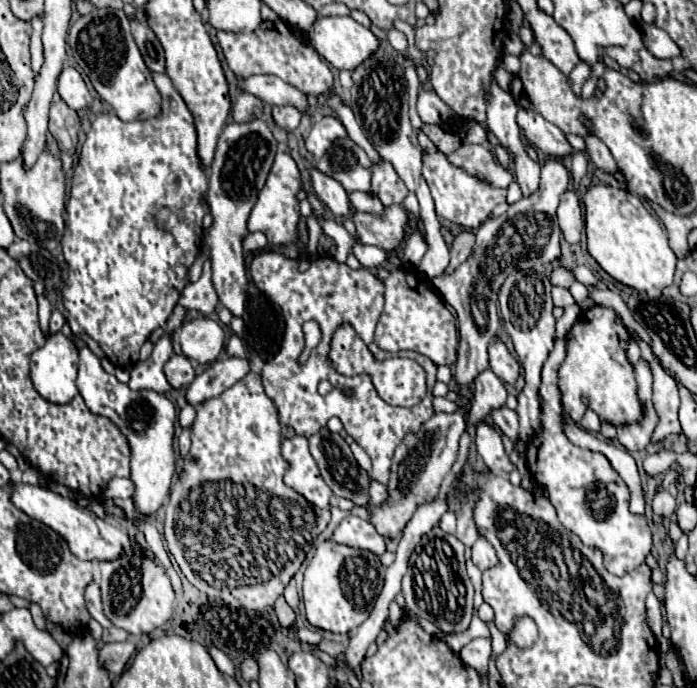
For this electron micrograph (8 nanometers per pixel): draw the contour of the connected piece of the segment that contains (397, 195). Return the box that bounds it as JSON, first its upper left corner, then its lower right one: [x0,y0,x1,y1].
[373,161,407,205]

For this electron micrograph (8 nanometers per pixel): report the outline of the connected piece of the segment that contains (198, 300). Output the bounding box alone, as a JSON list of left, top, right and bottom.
[167,261,219,331]

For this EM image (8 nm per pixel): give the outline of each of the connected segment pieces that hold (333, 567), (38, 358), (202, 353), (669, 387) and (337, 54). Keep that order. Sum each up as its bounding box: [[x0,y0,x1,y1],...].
[[303,539,385,633],[31,333,79,403],[177,317,225,365],[637,341,681,443],[309,17,379,71]]

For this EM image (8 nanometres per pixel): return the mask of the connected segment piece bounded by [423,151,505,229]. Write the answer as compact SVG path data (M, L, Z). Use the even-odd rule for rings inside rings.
M437 151L435 155L425 155L423 157L423 177L429 183L431 195L435 199L437 215L441 219L457 223L465 229L477 229L491 215L495 205L505 201L505 189L485 185L477 177L467 175L463 169L451 165L441 151Z

